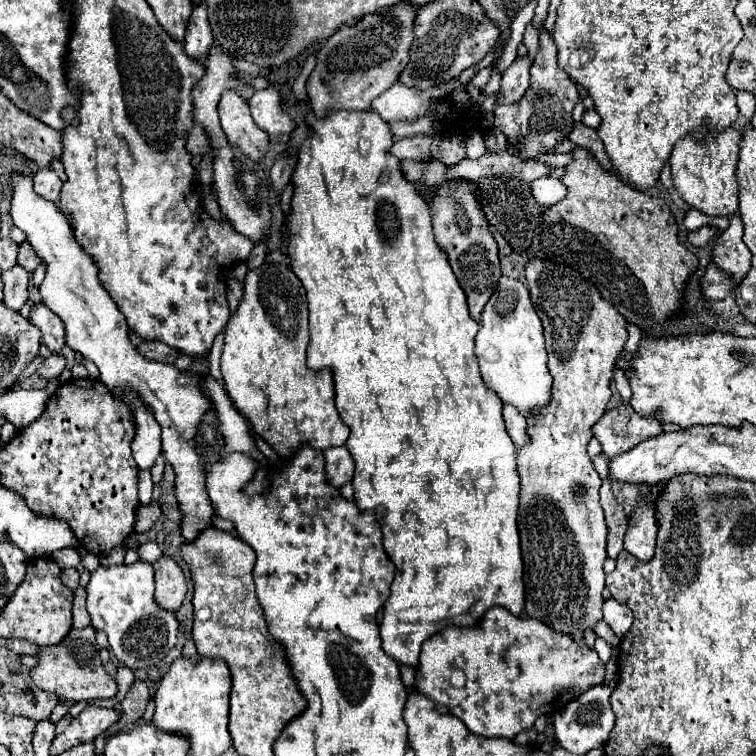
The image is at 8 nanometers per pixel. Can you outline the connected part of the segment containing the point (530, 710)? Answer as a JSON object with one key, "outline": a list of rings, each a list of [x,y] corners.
{"outline":[[[493,606],[477,624],[449,624],[423,642],[415,686],[435,704],[447,706],[473,734],[515,738],[541,714],[559,712],[585,690],[601,684],[603,676],[605,664],[585,640],[575,642],[535,618],[515,618],[509,610]]]}

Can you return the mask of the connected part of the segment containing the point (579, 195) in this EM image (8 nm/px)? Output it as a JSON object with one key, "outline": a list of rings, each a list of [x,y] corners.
{"outline":[[[575,148],[571,156],[573,160],[565,166],[561,178],[567,196],[543,212],[543,224],[539,224],[539,232],[533,236],[529,252],[535,258],[577,268],[587,280],[597,284],[601,296],[611,302],[627,322],[637,324],[641,330],[667,320],[681,306],[685,280],[697,268],[697,258],[679,244],[679,230],[669,206],[661,198],[647,196],[623,184],[615,174],[603,170],[597,158],[585,148]]]}

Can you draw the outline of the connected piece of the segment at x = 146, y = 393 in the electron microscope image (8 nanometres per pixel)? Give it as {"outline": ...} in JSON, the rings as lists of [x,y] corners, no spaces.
{"outline":[[[15,170],[9,172],[9,178],[13,182],[13,200],[11,200],[11,218],[13,224],[25,232],[27,242],[31,248],[41,256],[47,274],[43,284],[39,286],[41,302],[51,308],[63,322],[67,330],[67,346],[81,352],[87,360],[91,360],[99,372],[101,382],[107,388],[121,386],[137,390],[139,396],[145,400],[145,404],[155,414],[155,420],[159,422],[163,434],[163,452],[165,458],[175,468],[175,488],[177,488],[177,502],[183,516],[181,522],[181,534],[185,540],[193,540],[201,530],[205,530],[211,524],[213,508],[211,500],[205,492],[205,472],[203,472],[203,458],[195,452],[195,432],[199,422],[203,420],[205,410],[209,404],[215,404],[217,416],[219,416],[219,430],[225,436],[225,454],[229,452],[245,452],[259,460],[263,466],[257,470],[253,482],[247,486],[247,494],[261,494],[267,482],[267,470],[265,470],[265,458],[255,446],[255,440],[251,436],[251,430],[245,422],[245,418],[237,412],[237,408],[231,404],[227,392],[217,384],[211,376],[197,376],[191,372],[179,372],[173,364],[161,364],[153,360],[145,360],[131,340],[127,338],[127,322],[125,316],[119,312],[113,298],[107,294],[107,290],[99,284],[97,278],[97,266],[93,260],[83,252],[83,248],[75,242],[73,230],[63,216],[63,212],[55,206],[55,202],[43,200],[39,194],[35,194],[31,176]]]}

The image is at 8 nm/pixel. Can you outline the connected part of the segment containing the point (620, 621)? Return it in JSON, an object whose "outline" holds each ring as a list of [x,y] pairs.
{"outline":[[[607,598],[603,602],[603,620],[611,626],[611,630],[619,638],[623,638],[633,624],[633,612],[625,604],[617,602],[615,598]]]}

